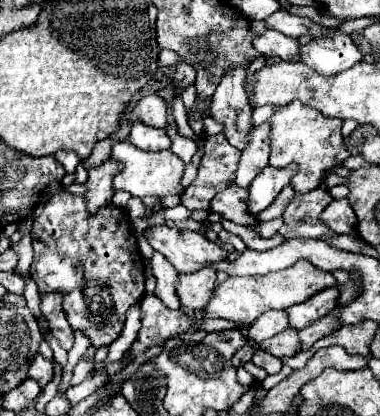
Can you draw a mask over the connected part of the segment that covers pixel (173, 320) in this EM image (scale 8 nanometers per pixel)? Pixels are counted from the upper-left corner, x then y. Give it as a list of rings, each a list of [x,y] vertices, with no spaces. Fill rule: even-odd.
[[[147,294],[141,302],[143,326],[139,330],[139,342],[143,346],[155,346],[175,334],[191,330],[189,316],[183,310],[169,310],[157,296]]]

